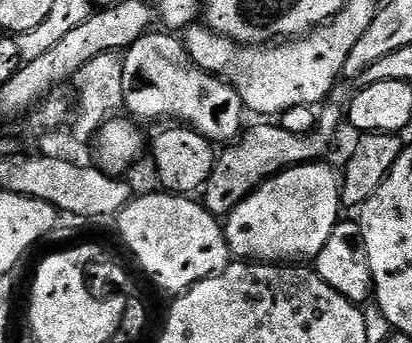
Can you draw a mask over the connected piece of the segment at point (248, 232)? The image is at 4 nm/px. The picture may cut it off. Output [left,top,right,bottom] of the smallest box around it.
[225,162,341,262]

